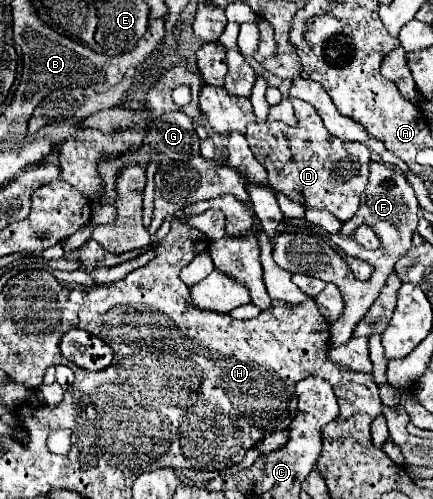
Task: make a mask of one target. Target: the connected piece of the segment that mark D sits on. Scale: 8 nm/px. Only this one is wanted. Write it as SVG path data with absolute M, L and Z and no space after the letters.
M290 99L298 123L292 127L280 121L248 125L246 139L254 157L266 167L270 187L286 193L304 207L320 207L334 213L342 223L358 211L360 193L368 183L370 149L360 143L334 139L312 105L300 99Z

